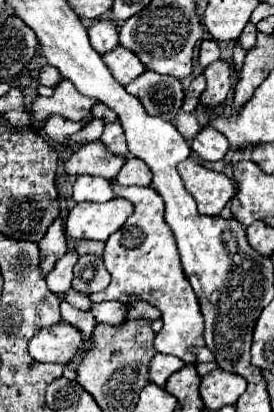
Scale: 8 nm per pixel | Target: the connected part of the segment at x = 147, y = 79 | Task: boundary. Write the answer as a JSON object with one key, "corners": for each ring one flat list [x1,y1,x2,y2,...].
{"corners":[[144,71,130,85,126,85,126,91,138,97,150,115,162,117,164,121,172,121,184,103,180,81,154,71]]}

